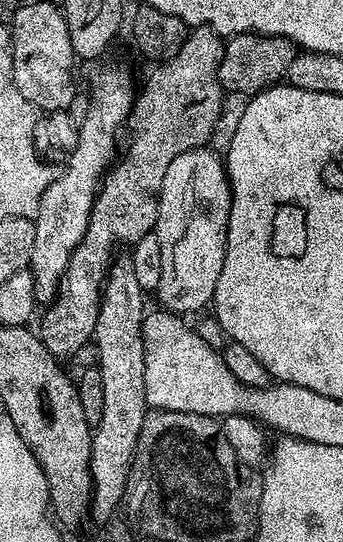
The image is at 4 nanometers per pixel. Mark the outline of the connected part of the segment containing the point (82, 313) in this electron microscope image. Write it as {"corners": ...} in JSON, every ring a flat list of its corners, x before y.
{"corners":[[206,26,190,29,179,52,154,65,145,87,142,90,140,87,127,123,129,143,126,146,124,143,119,157,102,178,93,211,87,220,87,232,75,252,71,252,57,297,44,307,45,315,41,318,39,333,41,343,54,358,66,360,72,354,79,353,88,342,90,345,99,320,101,293,115,251,132,247,134,242,156,231,163,176,167,176,171,160,210,141,208,138,221,118,223,91,219,64,224,51,222,35]]}

